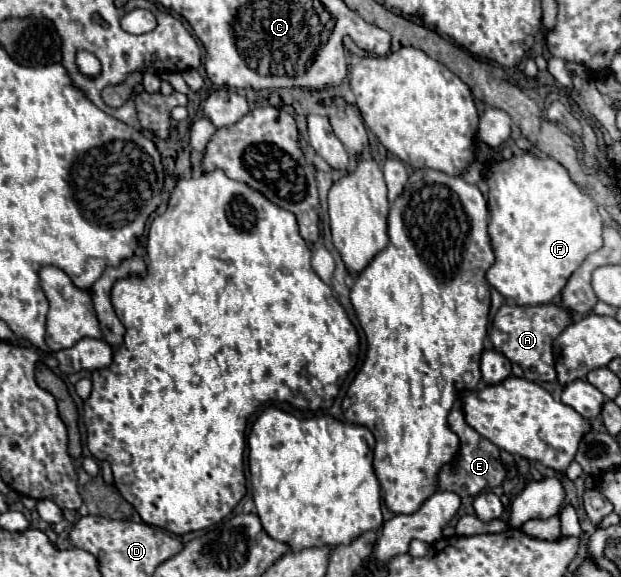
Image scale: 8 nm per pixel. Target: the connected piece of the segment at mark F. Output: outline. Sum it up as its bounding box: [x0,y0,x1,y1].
[485,153,603,305]

